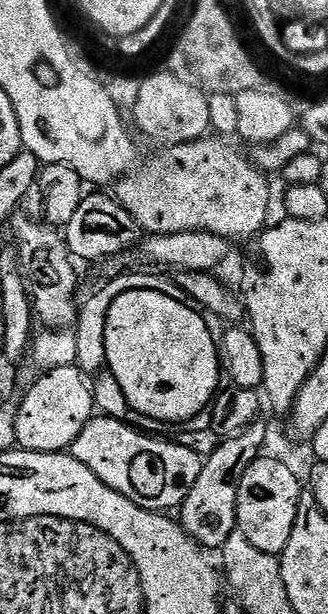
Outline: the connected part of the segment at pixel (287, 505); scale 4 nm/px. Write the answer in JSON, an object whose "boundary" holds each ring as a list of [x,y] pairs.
{"boundary":[[[260,456],[241,476],[237,492],[237,528],[260,552],[282,555],[289,536],[293,536],[293,520],[297,520],[301,485],[299,478],[279,458]]]}

